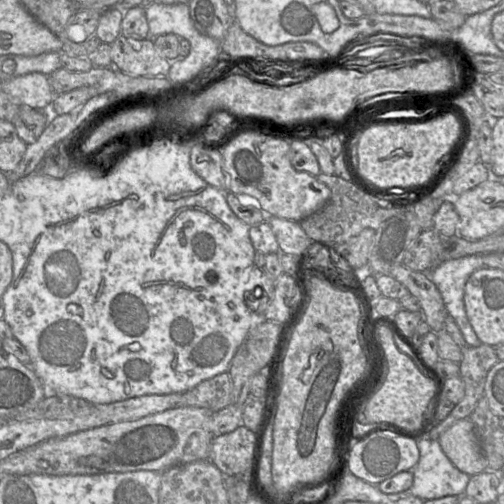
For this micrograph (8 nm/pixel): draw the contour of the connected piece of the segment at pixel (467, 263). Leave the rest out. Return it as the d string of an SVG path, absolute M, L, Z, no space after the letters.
M475 254L445 261L428 271L430 279L441 294L448 314L455 320L470 347L478 347L482 342L468 320L464 291L471 274L483 267L483 254Z

